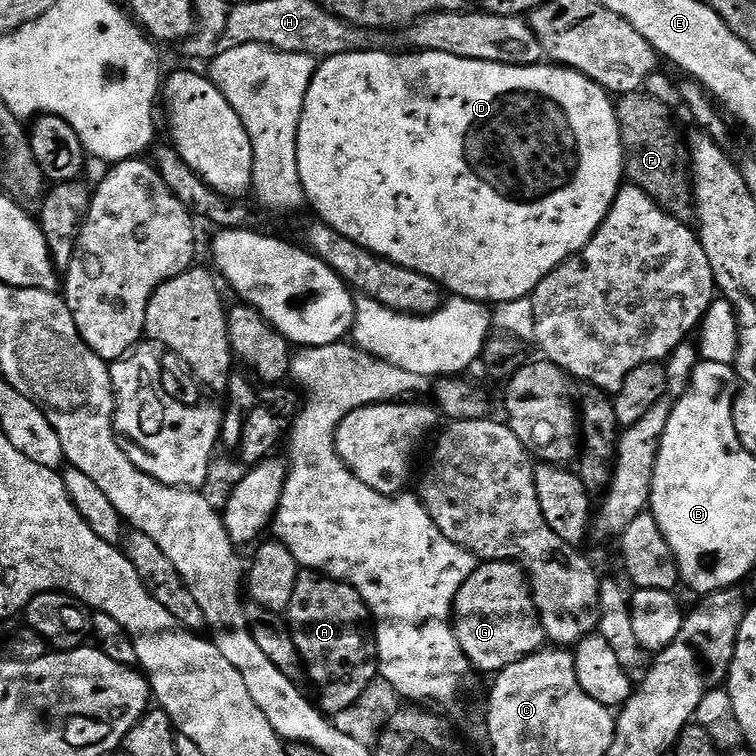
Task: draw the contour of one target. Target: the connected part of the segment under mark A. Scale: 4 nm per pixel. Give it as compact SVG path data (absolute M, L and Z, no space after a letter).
M301 571L294 586L294 598L290 598L286 623L306 676L312 679L320 695L320 711L333 714L355 709L362 692L378 676L374 621L358 590L321 572Z

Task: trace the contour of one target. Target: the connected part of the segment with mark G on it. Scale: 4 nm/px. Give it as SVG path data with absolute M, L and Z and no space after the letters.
M510 560L477 563L474 574L462 582L462 590L458 590L452 604L452 629L456 632L458 646L480 674L501 672L506 666L539 651L546 644L528 574Z

